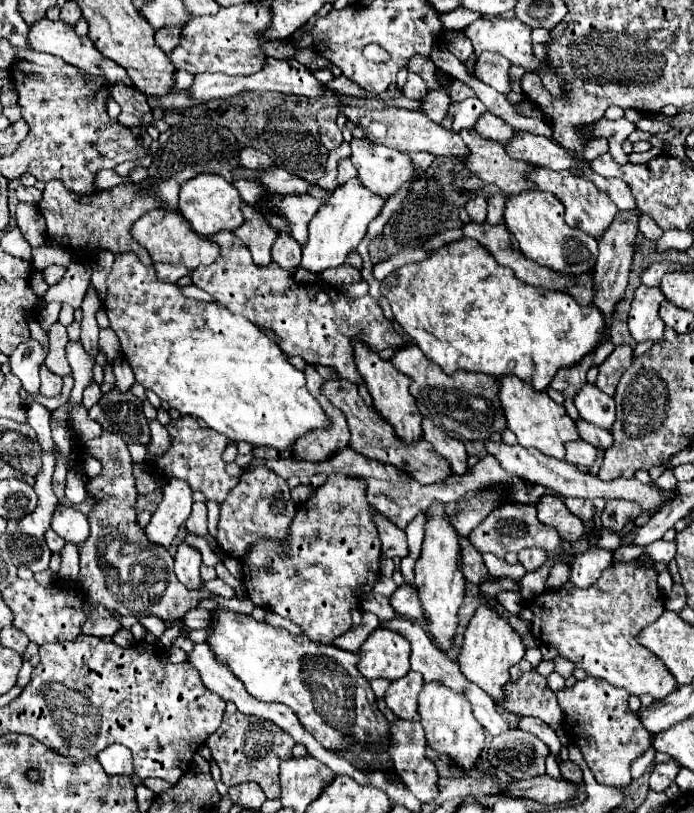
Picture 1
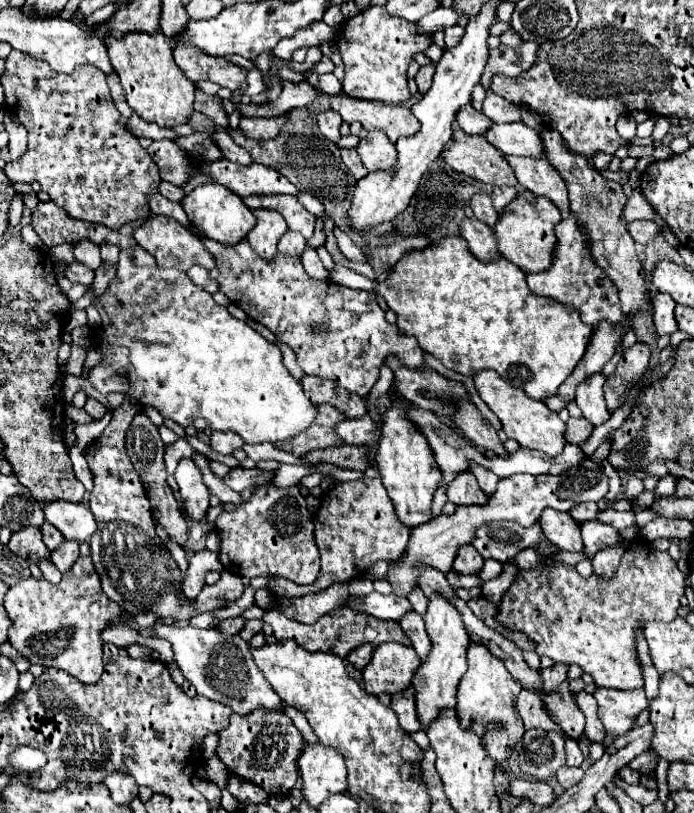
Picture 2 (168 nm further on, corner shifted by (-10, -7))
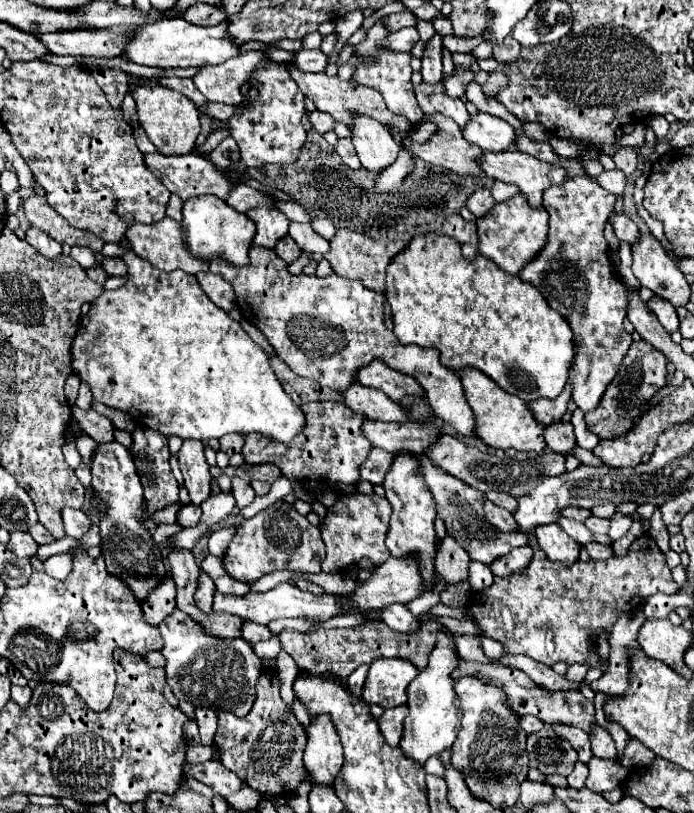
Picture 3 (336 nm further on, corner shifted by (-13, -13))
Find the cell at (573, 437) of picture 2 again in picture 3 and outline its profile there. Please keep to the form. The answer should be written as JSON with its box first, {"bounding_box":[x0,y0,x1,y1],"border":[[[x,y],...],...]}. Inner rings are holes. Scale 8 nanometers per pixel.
{"bounding_box":[545,421,575,453],"border":[[[559,421],[545,427],[545,443],[555,453],[567,453],[575,447],[575,433],[571,423]]]}

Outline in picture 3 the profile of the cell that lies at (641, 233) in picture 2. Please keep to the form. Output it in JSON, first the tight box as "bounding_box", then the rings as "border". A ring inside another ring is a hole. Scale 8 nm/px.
{"bounding_box":[609,213,639,243],"border":[[[611,213],[609,215],[609,223],[613,227],[613,233],[619,241],[627,241],[627,243],[633,243],[639,239],[639,229],[637,225],[627,217],[627,215],[619,215],[619,213]]]}

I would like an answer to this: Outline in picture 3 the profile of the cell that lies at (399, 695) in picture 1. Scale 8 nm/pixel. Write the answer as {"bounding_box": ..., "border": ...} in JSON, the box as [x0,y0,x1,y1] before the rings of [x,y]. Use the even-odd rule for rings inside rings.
{"bounding_box":[377,705,407,747],"border":[[[399,705],[399,707],[391,707],[385,709],[383,715],[377,719],[379,729],[387,741],[387,745],[397,747],[401,741],[401,731],[403,731],[403,719],[407,717],[407,707]]]}

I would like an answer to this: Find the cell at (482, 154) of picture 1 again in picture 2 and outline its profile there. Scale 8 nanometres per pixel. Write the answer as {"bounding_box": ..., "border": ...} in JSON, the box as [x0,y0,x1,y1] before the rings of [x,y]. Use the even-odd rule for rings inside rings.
{"bounding_box":[442,125,518,187],"border":[[[452,125],[456,143],[452,149],[442,151],[442,159],[458,173],[464,173],[476,181],[484,181],[496,187],[518,187],[518,181],[508,167],[506,155],[488,145],[480,135],[468,135],[458,125]]]}

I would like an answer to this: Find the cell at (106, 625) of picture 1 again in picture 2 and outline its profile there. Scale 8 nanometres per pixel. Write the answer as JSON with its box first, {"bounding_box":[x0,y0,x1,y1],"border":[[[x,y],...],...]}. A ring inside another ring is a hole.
{"bounding_box":[158,627,284,715],"border":[[[158,627],[158,637],[164,637],[172,643],[174,661],[180,665],[184,677],[196,687],[196,691],[208,699],[228,705],[238,715],[254,713],[256,709],[280,709],[284,711],[280,697],[270,689],[268,681],[262,677],[254,665],[248,643],[240,637],[222,637],[212,629],[194,629],[194,627]]]}

